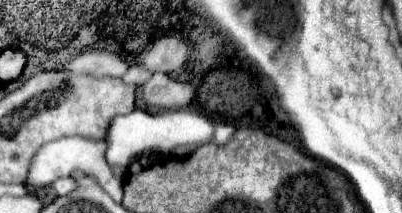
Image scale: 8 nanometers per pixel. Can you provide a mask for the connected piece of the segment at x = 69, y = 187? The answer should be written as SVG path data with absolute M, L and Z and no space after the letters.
M61 178L61 180L53 182L53 188L59 196L67 196L69 192L73 192L73 188L77 188L77 184L73 178Z

